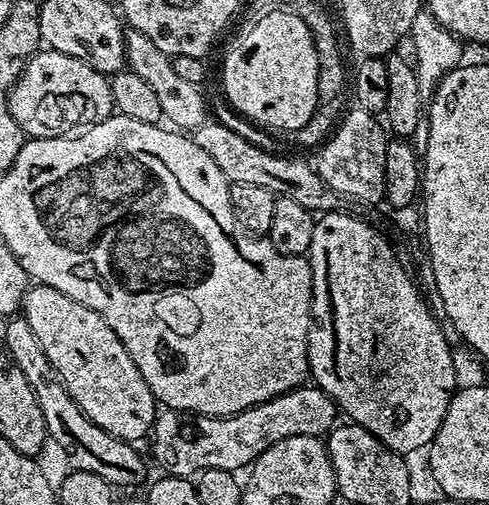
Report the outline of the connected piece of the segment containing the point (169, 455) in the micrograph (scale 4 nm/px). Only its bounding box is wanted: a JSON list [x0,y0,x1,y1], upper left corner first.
[149,385,337,477]

